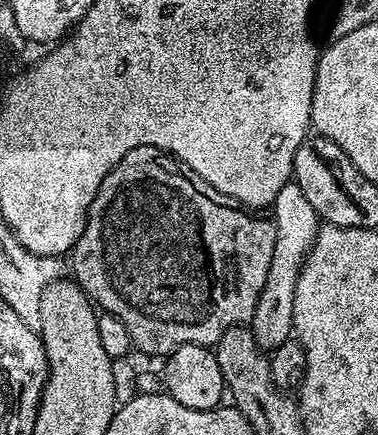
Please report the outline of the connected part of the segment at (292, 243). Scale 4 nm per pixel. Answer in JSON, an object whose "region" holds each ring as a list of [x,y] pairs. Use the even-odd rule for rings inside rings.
{"region":[[[292,181],[279,191],[271,208],[271,218],[275,225],[275,253],[271,253],[271,269],[267,271],[267,281],[263,281],[263,293],[259,293],[259,301],[251,320],[253,337],[266,353],[276,351],[279,345],[286,343],[293,335],[295,285],[319,230],[315,209],[311,209],[303,189]]]}

